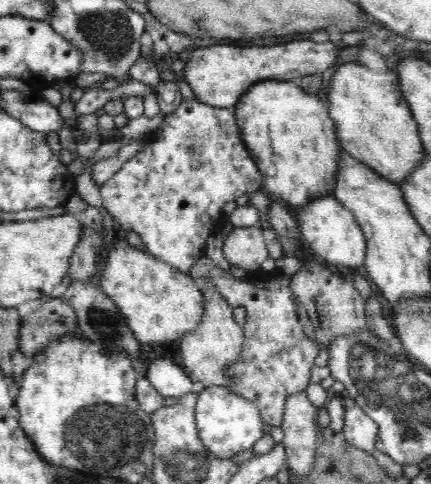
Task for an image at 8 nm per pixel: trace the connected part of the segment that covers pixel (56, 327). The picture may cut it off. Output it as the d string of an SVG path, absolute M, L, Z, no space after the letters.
M46 297L45 301L21 322L18 349L32 358L51 341L78 332L74 308L63 297Z

